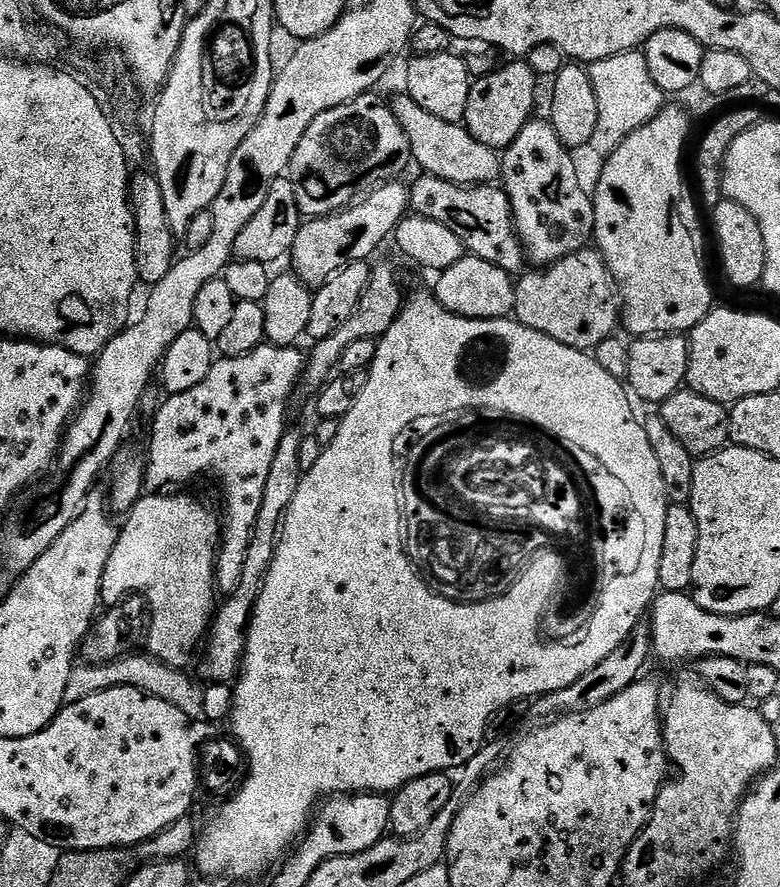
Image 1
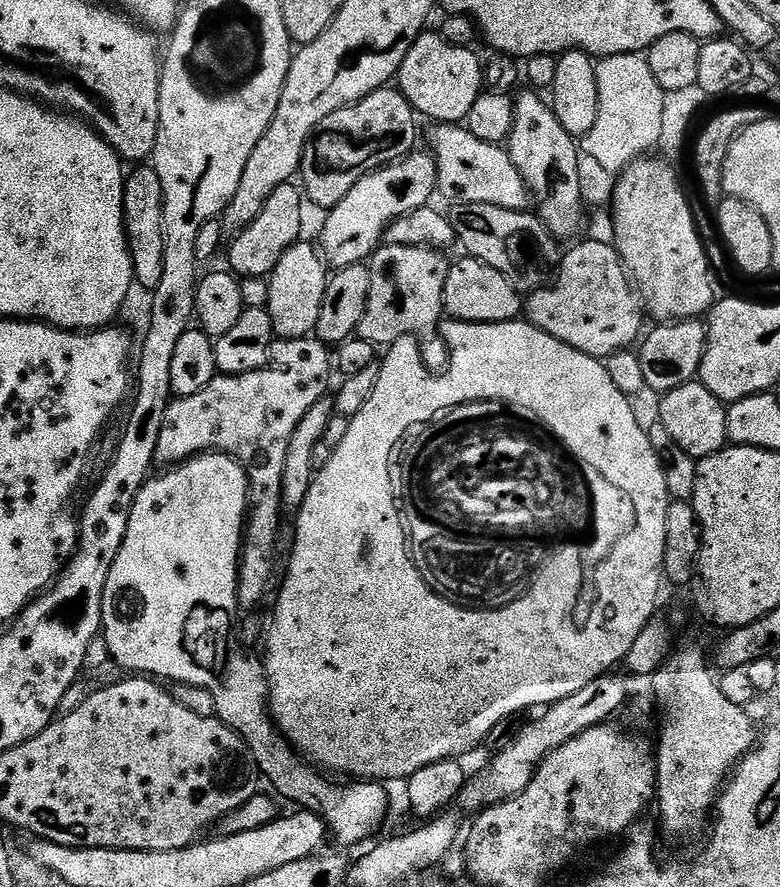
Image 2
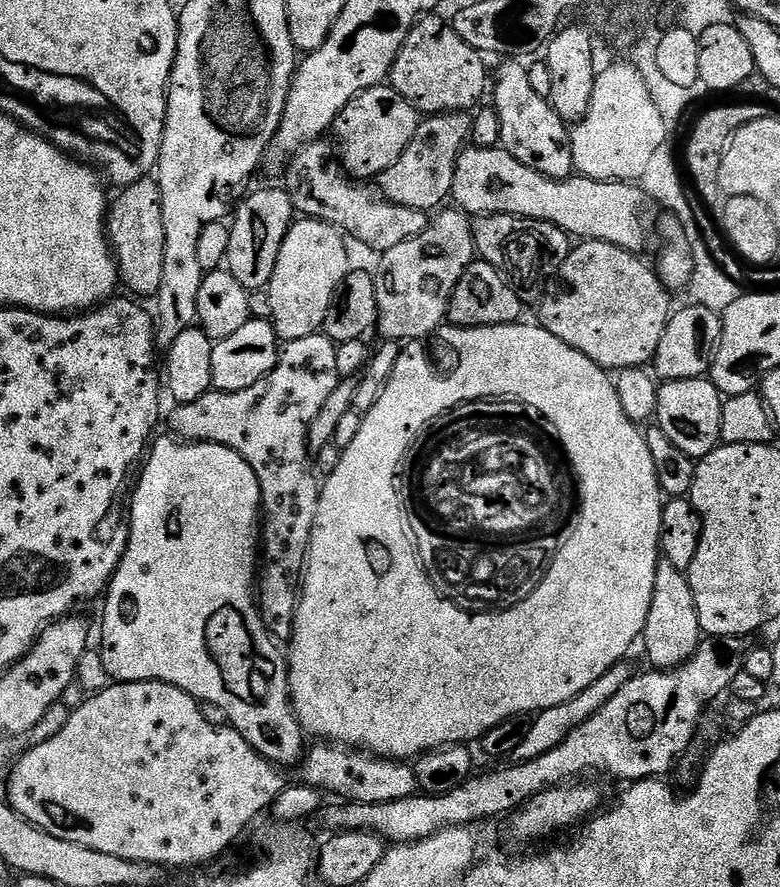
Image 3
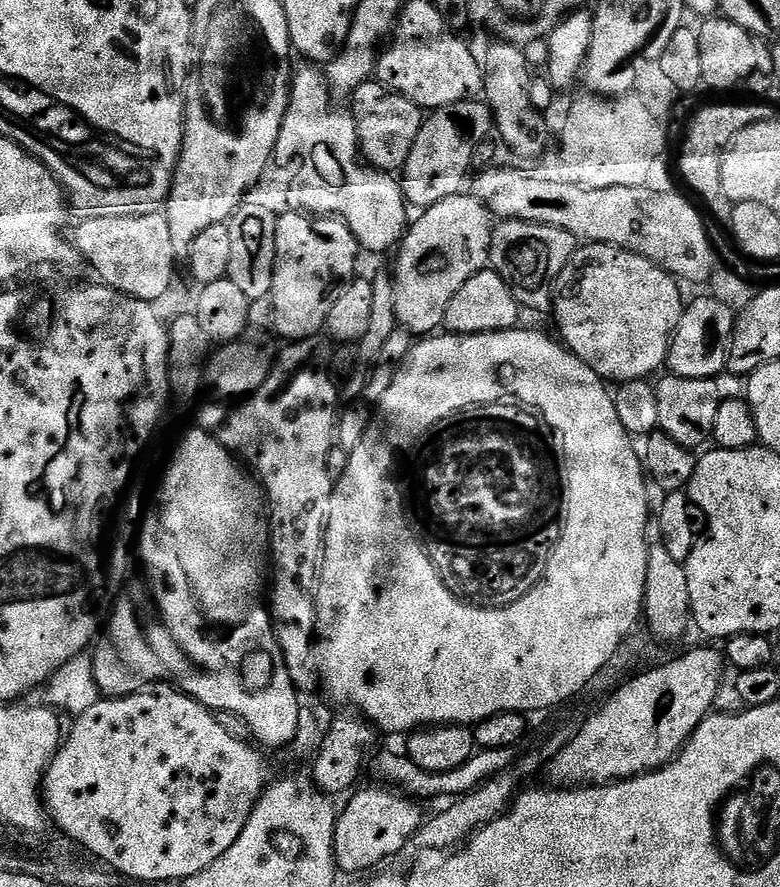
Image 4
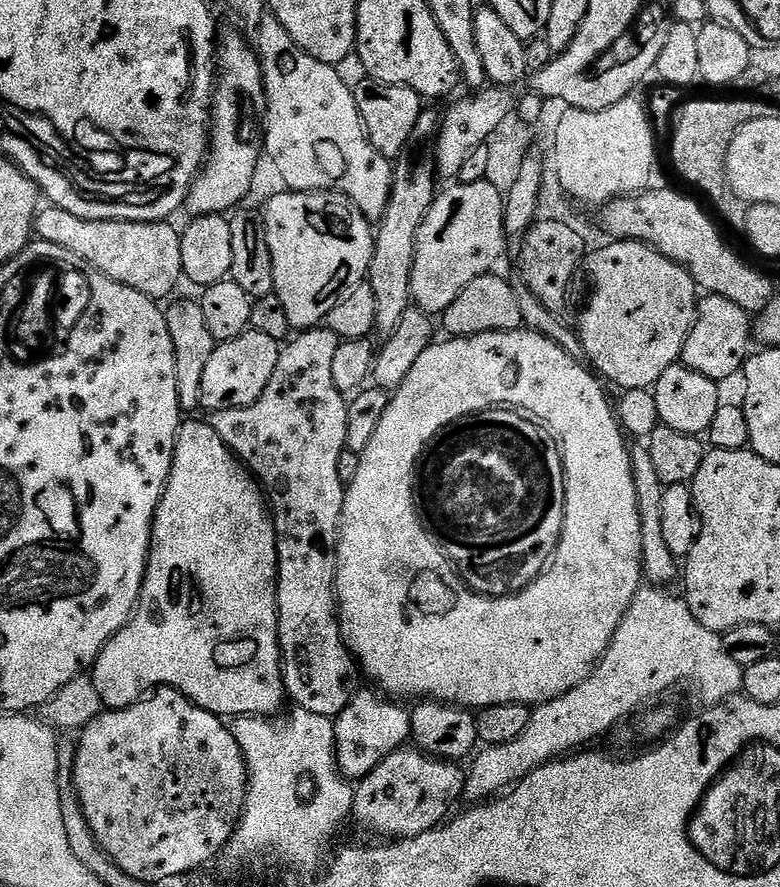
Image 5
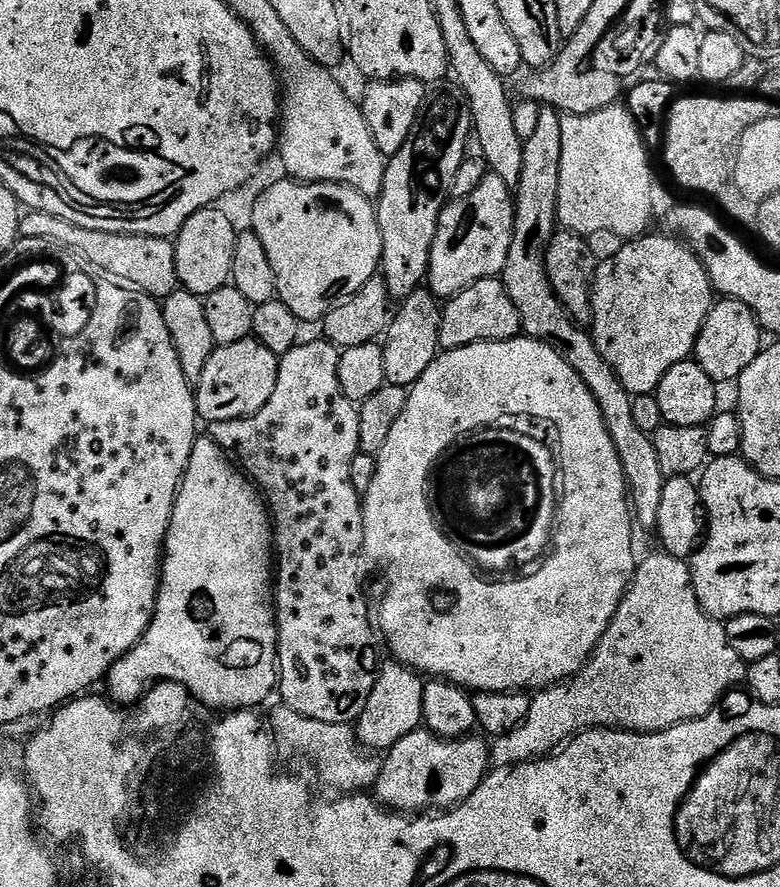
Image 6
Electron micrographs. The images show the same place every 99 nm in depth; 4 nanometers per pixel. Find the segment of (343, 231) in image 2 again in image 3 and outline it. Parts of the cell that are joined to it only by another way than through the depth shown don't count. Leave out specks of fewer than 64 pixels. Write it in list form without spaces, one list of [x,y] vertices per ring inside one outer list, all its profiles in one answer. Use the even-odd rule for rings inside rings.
[[[445,112],[421,119],[402,158],[398,158],[398,162],[378,178],[379,195],[393,204],[416,208],[420,212],[428,212],[436,207],[439,209],[439,204],[451,197],[456,163],[469,143],[471,134],[472,116],[468,112]]]

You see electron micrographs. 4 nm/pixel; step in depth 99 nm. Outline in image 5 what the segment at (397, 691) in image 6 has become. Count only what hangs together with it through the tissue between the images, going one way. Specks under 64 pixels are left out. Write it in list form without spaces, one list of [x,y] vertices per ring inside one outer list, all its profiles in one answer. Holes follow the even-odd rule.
[[[373,689],[357,691],[346,710],[335,717],[336,763],[339,773],[348,780],[361,780],[389,754],[403,747],[411,737],[411,711]]]

